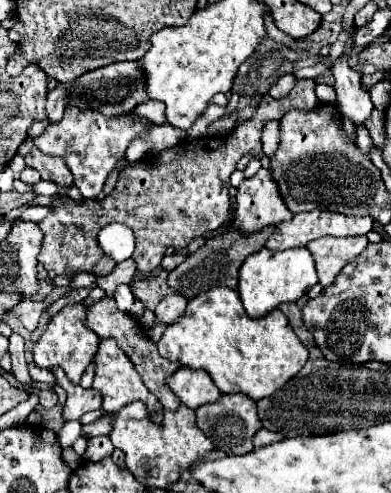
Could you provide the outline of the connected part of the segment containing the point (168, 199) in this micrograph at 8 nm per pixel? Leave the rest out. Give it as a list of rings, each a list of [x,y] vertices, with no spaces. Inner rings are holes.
[[[297,80],[289,96],[281,100],[275,100],[267,94],[261,96],[261,104],[257,106],[253,118],[235,126],[231,136],[225,136],[223,148],[207,148],[197,140],[181,142],[171,150],[151,156],[151,160],[127,164],[119,172],[115,190],[103,200],[75,202],[69,198],[67,188],[59,188],[59,192],[55,194],[57,200],[49,204],[51,214],[39,222],[39,228],[43,232],[43,242],[37,256],[39,264],[43,264],[47,272],[53,270],[57,276],[71,276],[79,272],[107,276],[115,268],[115,262],[99,248],[97,232],[109,222],[123,222],[135,232],[137,246],[133,252],[133,260],[137,264],[137,270],[141,274],[153,272],[161,264],[167,246],[175,246],[175,250],[181,252],[193,238],[227,228],[231,210],[229,176],[245,154],[261,154],[263,122],[279,120],[283,112],[293,108],[313,110],[317,102],[315,82]]]

